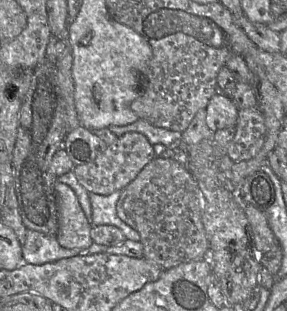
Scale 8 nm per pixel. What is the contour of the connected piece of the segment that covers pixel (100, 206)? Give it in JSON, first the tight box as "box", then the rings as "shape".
{"box":[89,191,140,241],"shape":[[[121,191],[109,195],[89,193],[92,208],[91,225],[113,225],[123,232],[126,239],[140,241],[140,234],[117,215],[116,205],[120,194]]]}

